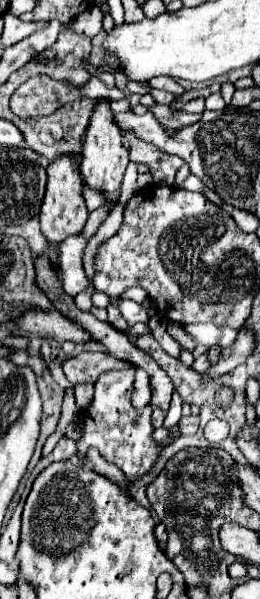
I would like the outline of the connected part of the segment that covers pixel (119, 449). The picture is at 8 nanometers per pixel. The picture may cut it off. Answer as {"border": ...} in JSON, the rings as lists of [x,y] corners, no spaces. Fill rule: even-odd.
{"border":[[[135,369],[105,371],[95,381],[93,403],[83,411],[83,437],[77,441],[77,453],[85,457],[89,447],[97,447],[99,453],[113,465],[117,465],[129,479],[143,477],[157,461],[161,447],[151,439],[151,407],[135,409],[131,405]]]}

